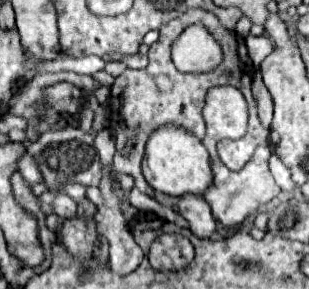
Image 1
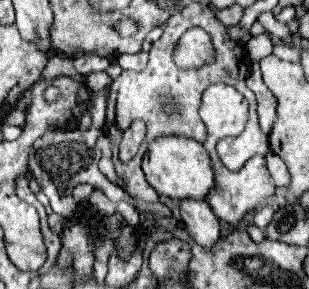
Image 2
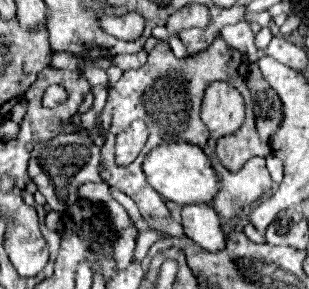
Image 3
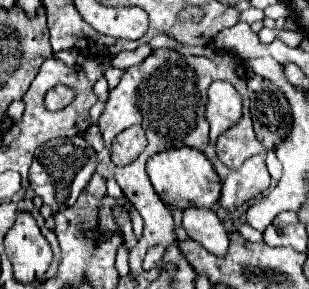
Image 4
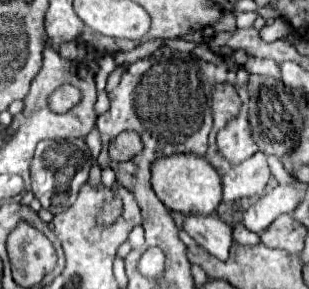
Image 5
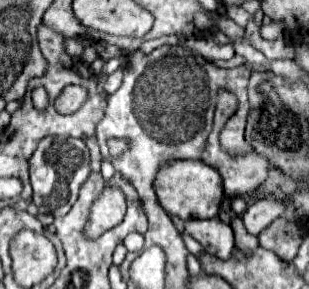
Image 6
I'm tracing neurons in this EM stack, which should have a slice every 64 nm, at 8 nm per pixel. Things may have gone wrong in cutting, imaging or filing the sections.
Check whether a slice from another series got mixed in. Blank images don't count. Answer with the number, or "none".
none

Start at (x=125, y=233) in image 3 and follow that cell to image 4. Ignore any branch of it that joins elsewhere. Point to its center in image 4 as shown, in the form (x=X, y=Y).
(x=122, y=260)

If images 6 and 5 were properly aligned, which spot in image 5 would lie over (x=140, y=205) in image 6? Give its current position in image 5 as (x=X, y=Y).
(x=140, y=205)

